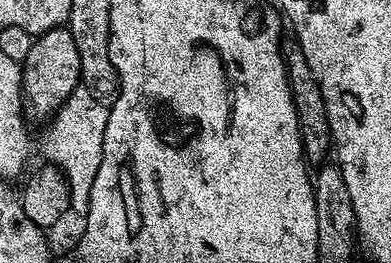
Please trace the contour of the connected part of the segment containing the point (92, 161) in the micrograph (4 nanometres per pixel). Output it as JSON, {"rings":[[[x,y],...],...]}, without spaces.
{"rings":[[[78,86],[67,102],[52,117],[45,132],[45,160],[60,169],[69,185],[69,202],[72,211],[84,214],[89,210],[91,186],[95,186],[95,174],[99,174],[99,162],[103,154],[103,130],[107,130],[108,107]]]}

